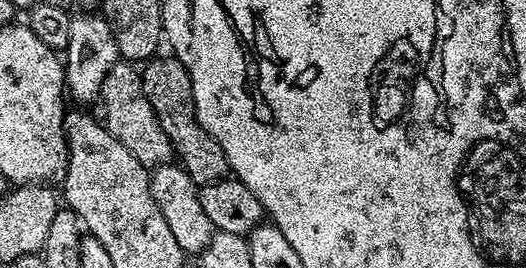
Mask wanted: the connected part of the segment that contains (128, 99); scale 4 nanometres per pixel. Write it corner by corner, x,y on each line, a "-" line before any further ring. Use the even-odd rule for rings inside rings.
119,61
112,65
112,69
108,69
102,85
101,102
102,111
106,114
106,130
120,141
120,145
124,145
124,149
128,149
128,153
132,153
132,157
136,157
136,161
140,161
147,169
171,162
174,146
168,141
148,97
144,97
142,72
133,62

